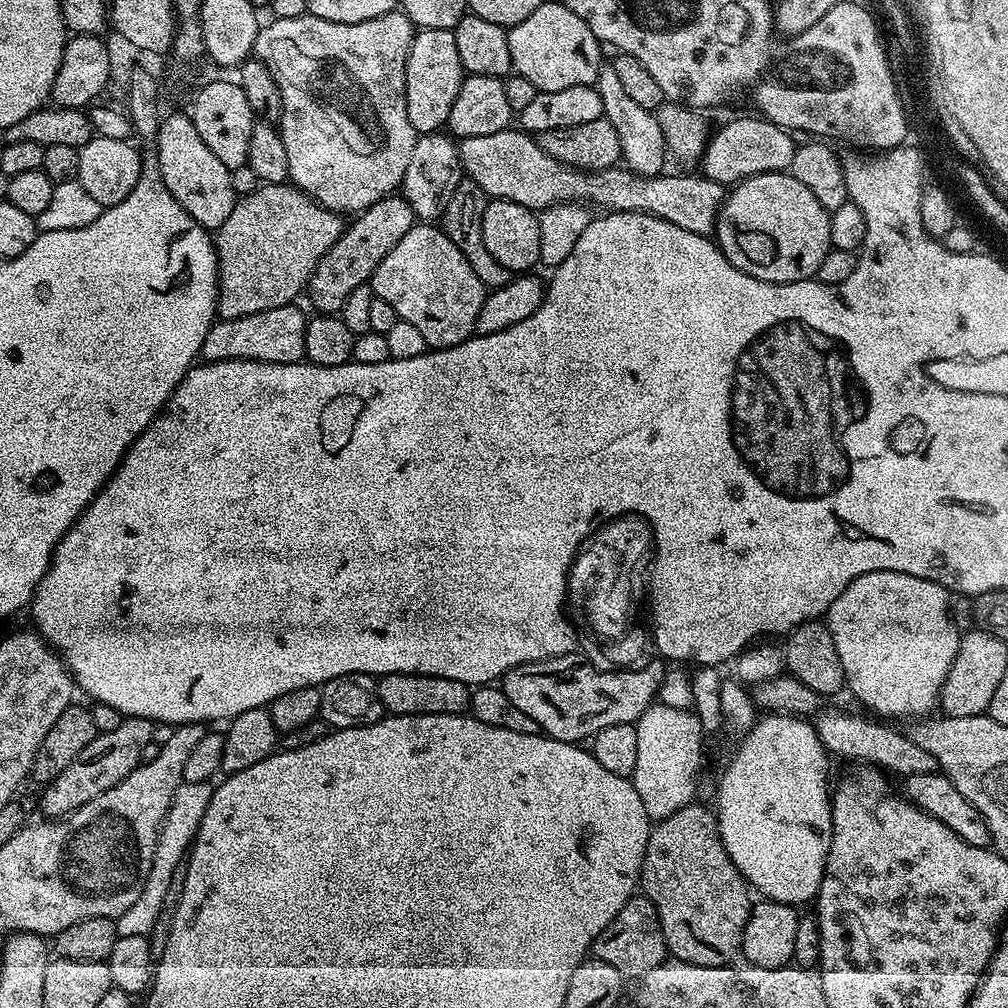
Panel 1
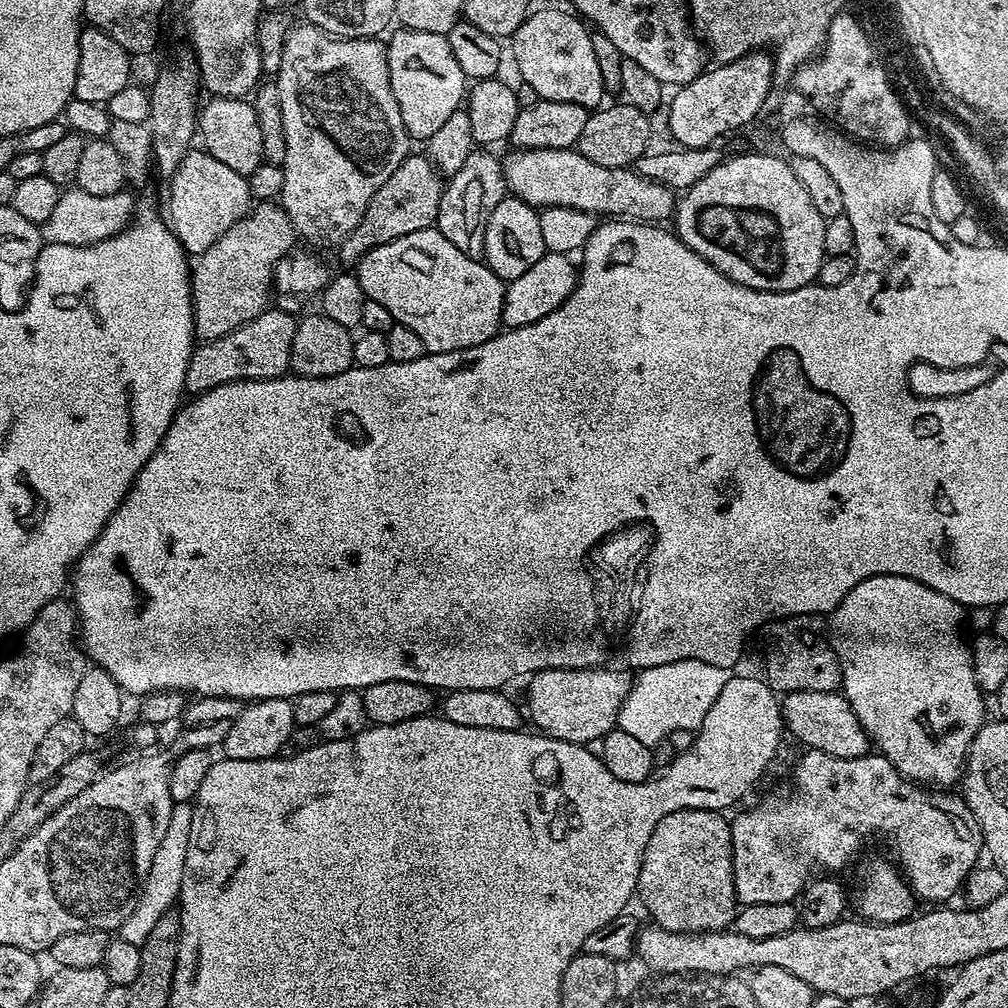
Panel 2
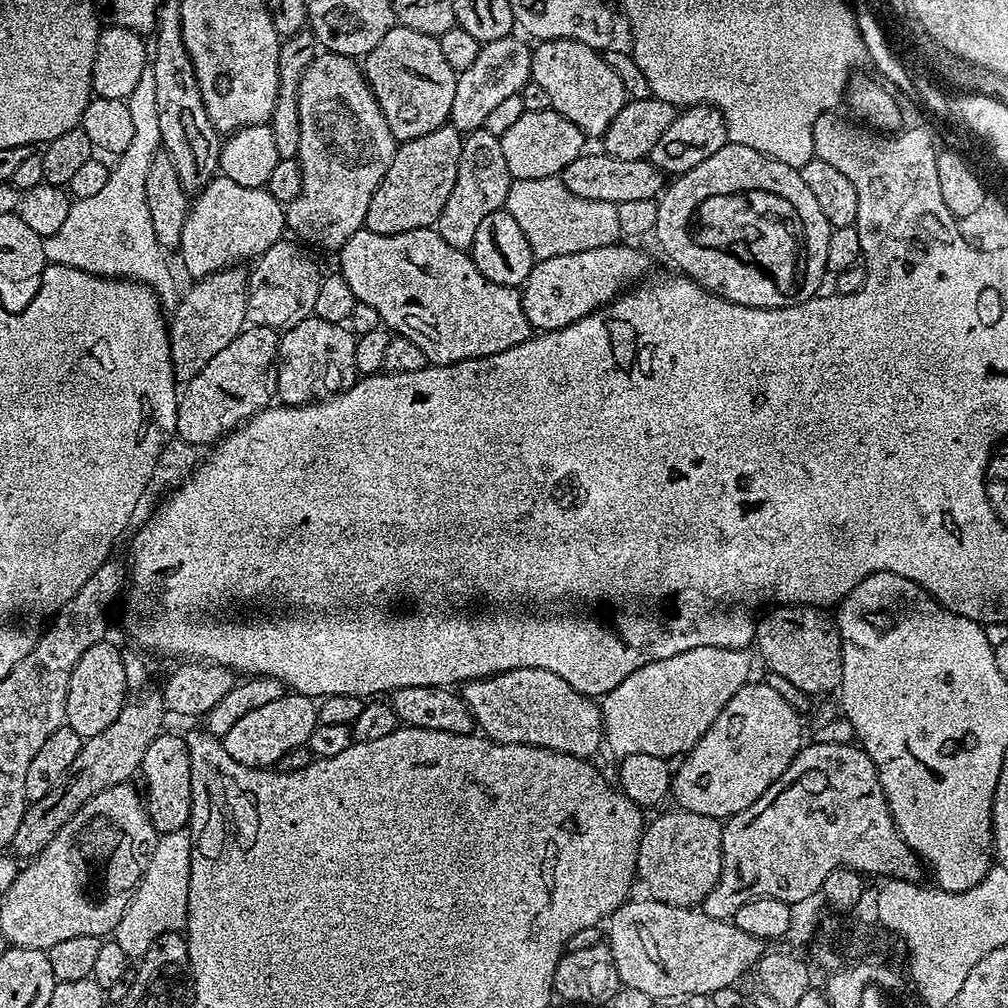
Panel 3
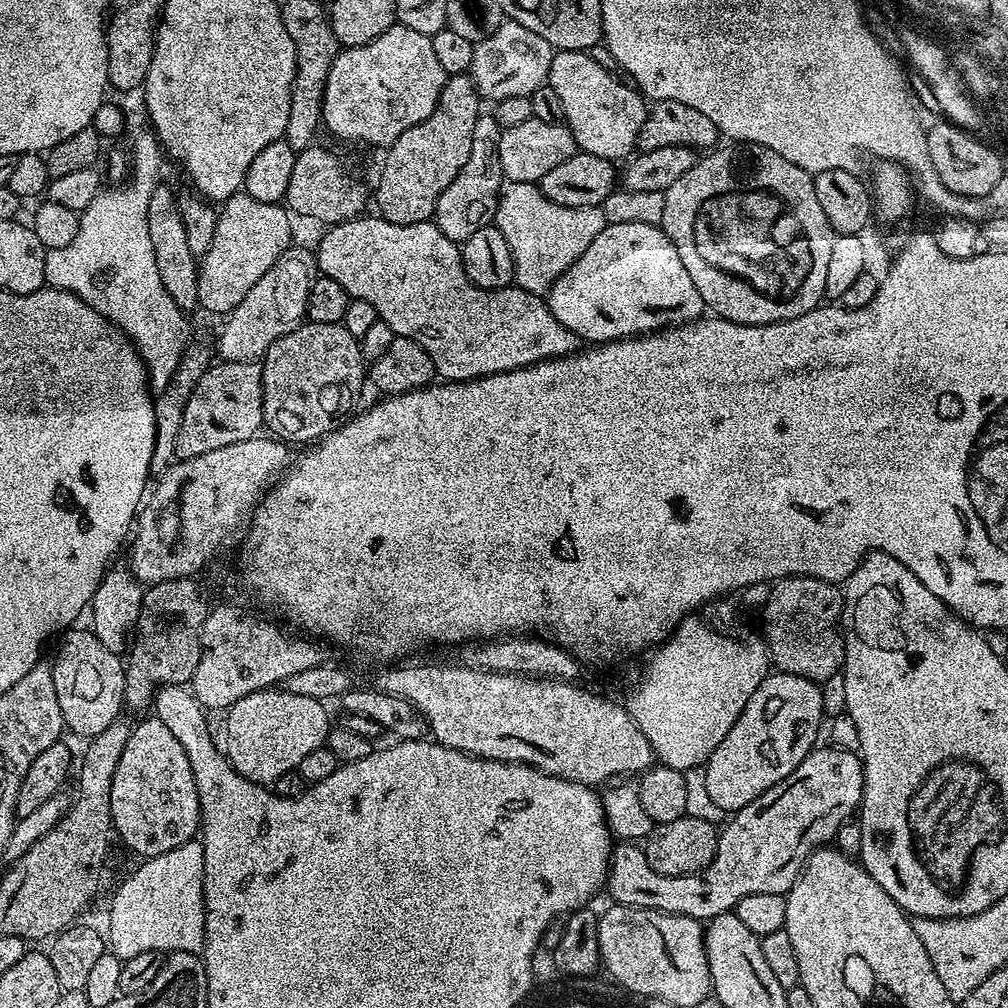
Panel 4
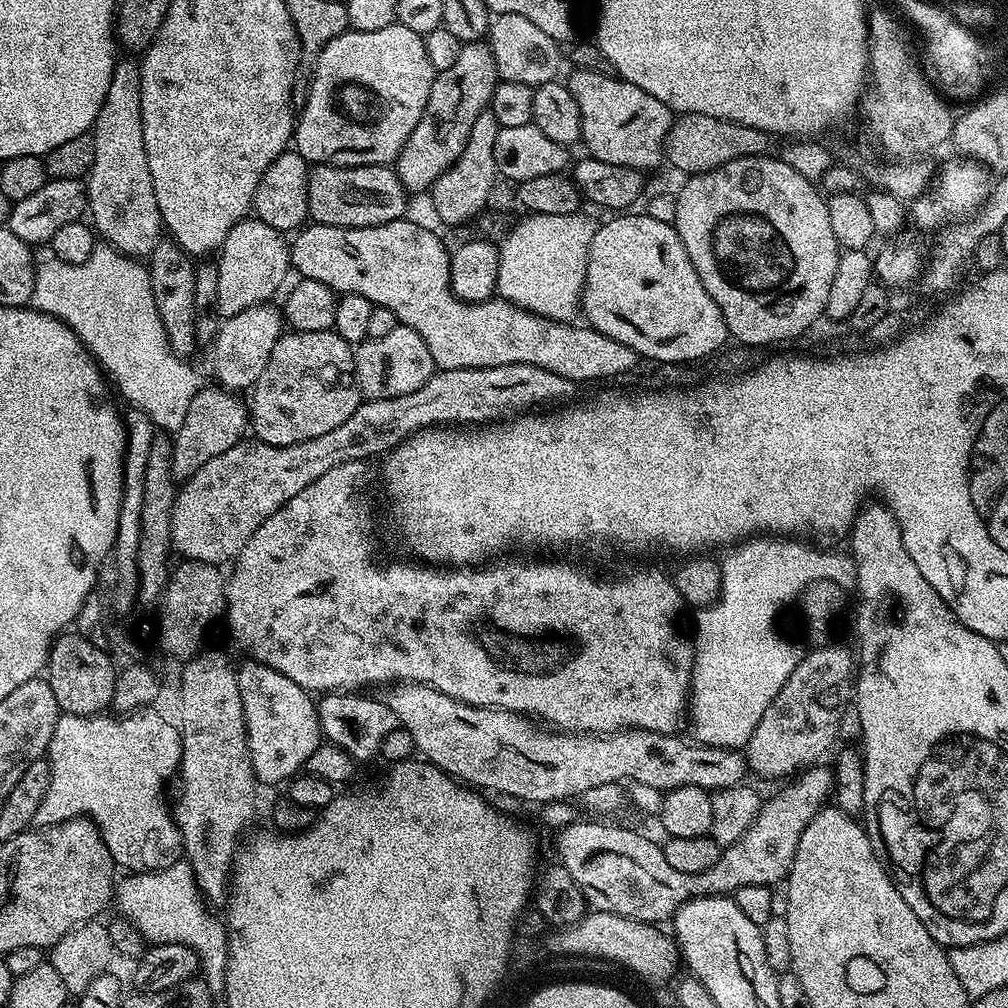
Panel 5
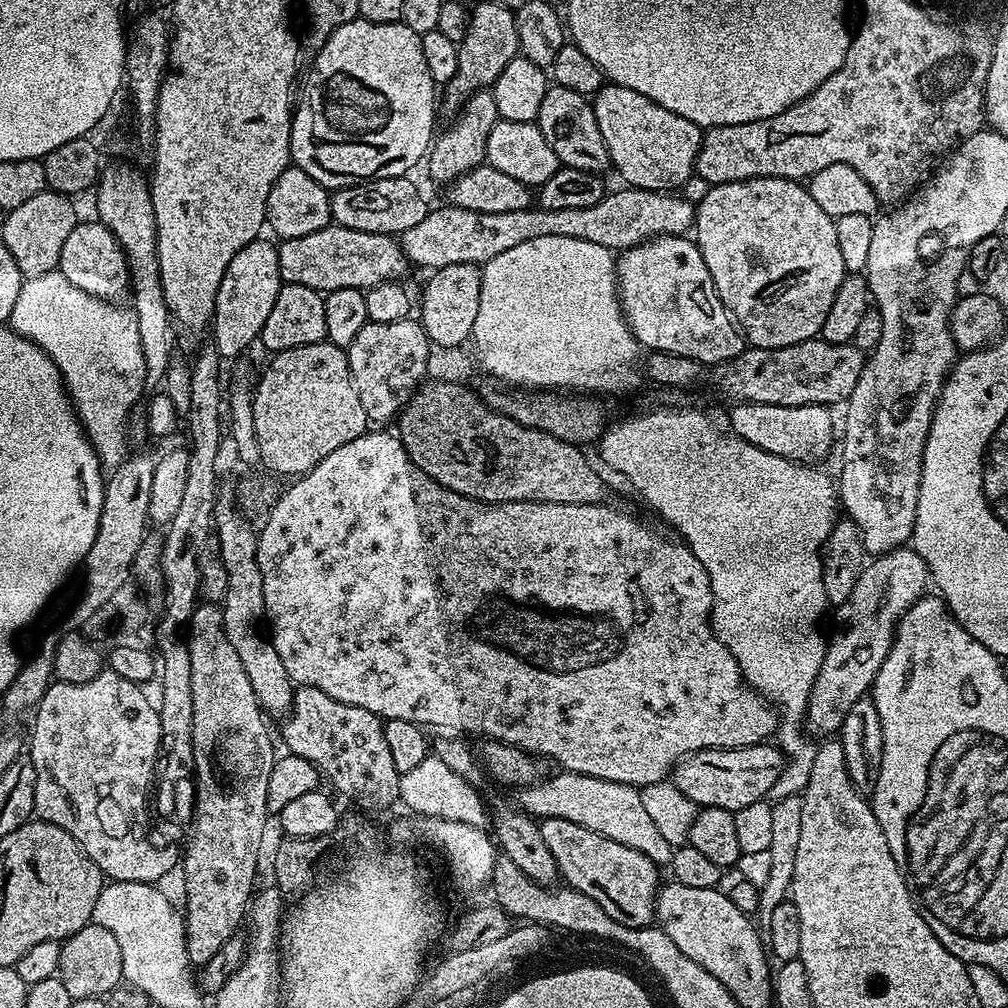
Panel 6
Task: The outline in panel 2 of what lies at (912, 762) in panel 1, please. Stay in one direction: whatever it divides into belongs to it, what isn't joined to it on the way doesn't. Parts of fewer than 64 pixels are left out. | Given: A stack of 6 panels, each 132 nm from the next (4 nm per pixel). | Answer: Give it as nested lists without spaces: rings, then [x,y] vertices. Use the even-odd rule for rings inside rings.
[[[802,690],[789,692],[780,700],[780,713],[784,716],[784,727],[789,737],[793,736],[805,749],[834,754],[834,758],[858,758],[870,752],[870,738],[864,733],[858,714],[850,706],[843,691],[823,692]]]

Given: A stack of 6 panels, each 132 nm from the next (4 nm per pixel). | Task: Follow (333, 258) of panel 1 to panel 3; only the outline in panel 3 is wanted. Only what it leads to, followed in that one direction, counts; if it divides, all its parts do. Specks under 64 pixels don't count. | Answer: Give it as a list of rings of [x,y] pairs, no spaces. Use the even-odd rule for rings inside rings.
[[[451,123],[430,134],[403,141],[396,149],[394,162],[390,162],[390,170],[386,170],[378,190],[374,190],[374,198],[370,198],[364,228],[374,234],[393,236],[435,226],[440,221],[442,206],[446,206],[446,198],[450,198],[450,190],[454,190],[463,145],[461,132]]]

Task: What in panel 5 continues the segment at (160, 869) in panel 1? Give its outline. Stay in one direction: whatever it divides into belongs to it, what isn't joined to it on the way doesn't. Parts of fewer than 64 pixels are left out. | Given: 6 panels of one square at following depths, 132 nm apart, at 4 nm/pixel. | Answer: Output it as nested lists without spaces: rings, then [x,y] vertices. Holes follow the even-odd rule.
[[[177,862],[166,866],[157,872],[137,872],[125,875],[125,880],[115,885],[114,900],[124,911],[124,916],[129,920],[131,927],[141,937],[144,936],[153,945],[166,943],[180,943],[189,947],[197,955],[199,960],[199,971],[208,989],[214,994],[223,993],[226,986],[226,962],[228,961],[228,929],[223,923],[219,924],[211,916],[209,905],[200,895],[194,874],[186,862]]]

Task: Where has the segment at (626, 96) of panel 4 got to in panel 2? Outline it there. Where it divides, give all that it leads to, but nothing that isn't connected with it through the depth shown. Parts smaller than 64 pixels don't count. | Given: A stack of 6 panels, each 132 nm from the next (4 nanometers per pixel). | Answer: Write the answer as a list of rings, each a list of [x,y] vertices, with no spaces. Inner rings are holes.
[[[538,8],[529,11],[522,26],[518,26],[516,33],[510,37],[512,56],[520,71],[519,79],[534,86],[542,100],[574,102],[589,110],[601,107],[605,103],[606,89],[598,70],[598,58],[594,54],[589,25],[571,11]]]

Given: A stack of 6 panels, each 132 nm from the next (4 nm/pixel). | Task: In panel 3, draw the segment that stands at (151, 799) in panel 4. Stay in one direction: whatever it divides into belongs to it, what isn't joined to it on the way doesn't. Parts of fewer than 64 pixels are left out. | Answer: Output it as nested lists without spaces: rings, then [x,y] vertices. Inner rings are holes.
[[[171,730],[161,732],[158,738],[154,738],[154,742],[150,742],[150,750],[146,750],[146,758],[142,758],[140,772],[144,776],[144,807],[148,809],[148,817],[152,819],[157,833],[188,828],[192,819],[192,795],[187,739],[183,735],[175,736]]]

